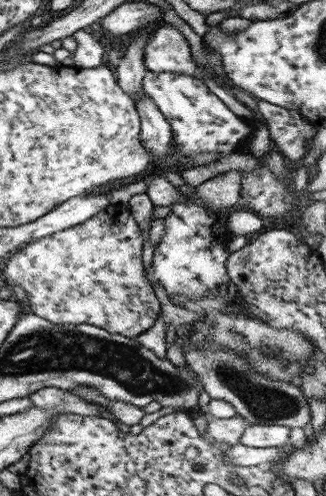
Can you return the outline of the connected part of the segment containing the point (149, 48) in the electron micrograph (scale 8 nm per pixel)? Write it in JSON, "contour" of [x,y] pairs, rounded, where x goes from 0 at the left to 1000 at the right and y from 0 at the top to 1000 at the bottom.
{"contour":[[[521,46],[482,50],[442,93],[442,135],[469,145],[552,145],[623,159],[629,143],[589,123],[564,73]]]}

